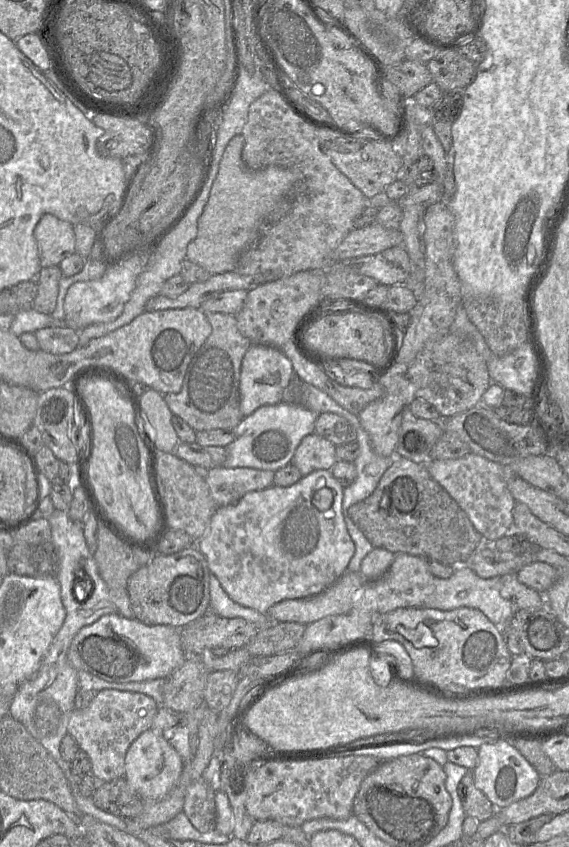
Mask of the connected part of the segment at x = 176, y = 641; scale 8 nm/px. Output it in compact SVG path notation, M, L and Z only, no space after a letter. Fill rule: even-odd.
M108 614L78 631L70 644L67 658L77 671L86 671L108 682L167 678L184 664L188 656L179 630L168 625L147 625L135 618Z

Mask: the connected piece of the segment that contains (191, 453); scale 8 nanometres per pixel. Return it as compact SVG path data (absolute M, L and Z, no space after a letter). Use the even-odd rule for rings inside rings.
M179 441L173 454L192 466L202 466L207 469L221 467L227 458L226 447L201 446L195 442Z

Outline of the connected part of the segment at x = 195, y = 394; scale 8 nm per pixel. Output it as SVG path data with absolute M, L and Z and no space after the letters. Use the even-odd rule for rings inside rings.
M205 313L212 331L193 356L178 393L162 394L173 415L184 420L196 432L211 429L235 429L244 418L239 408L241 362L252 345L237 328L232 314Z

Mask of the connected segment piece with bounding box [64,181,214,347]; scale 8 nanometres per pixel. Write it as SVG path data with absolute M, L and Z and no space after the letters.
M207 181L185 216L148 249L137 249L125 259L107 266L104 275L96 280L72 284L64 299L65 325L79 331L78 347L90 340L130 323L146 309L147 302L160 294L164 283L180 274L186 259L187 247L196 237L198 220L209 199L214 181Z

